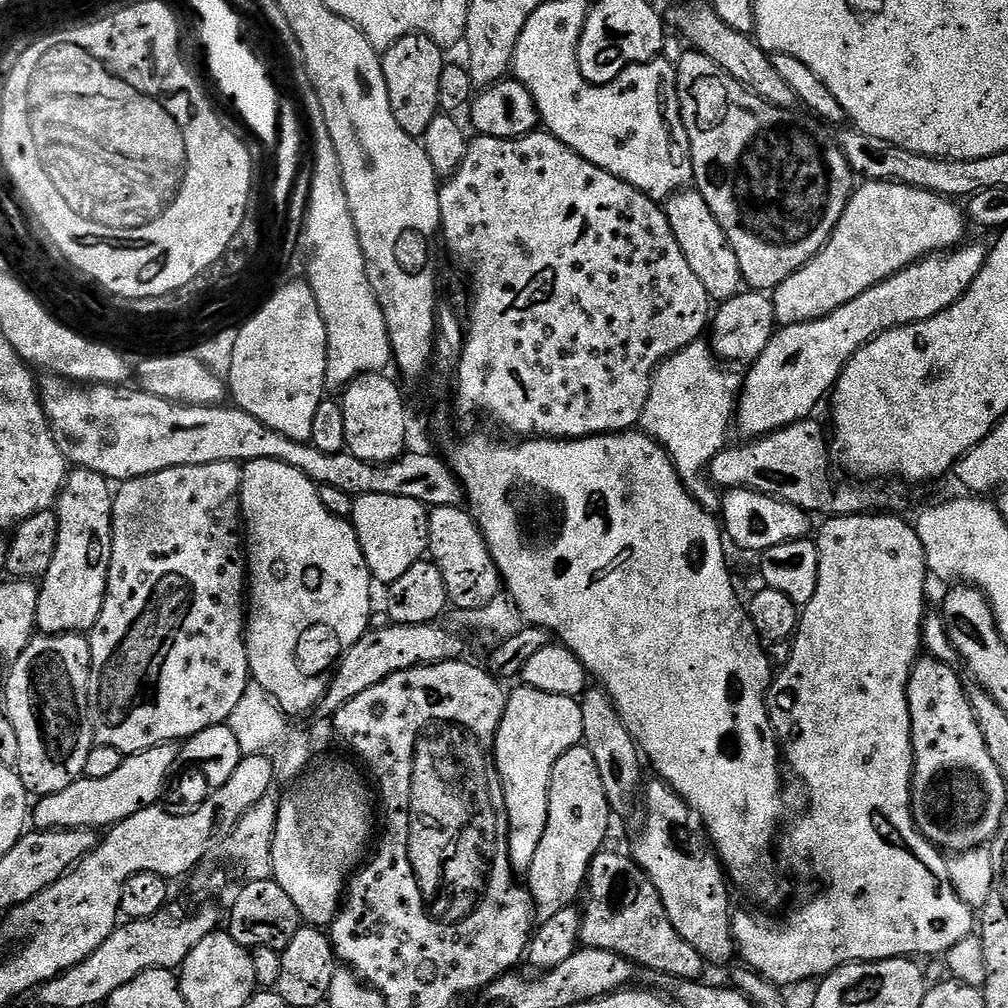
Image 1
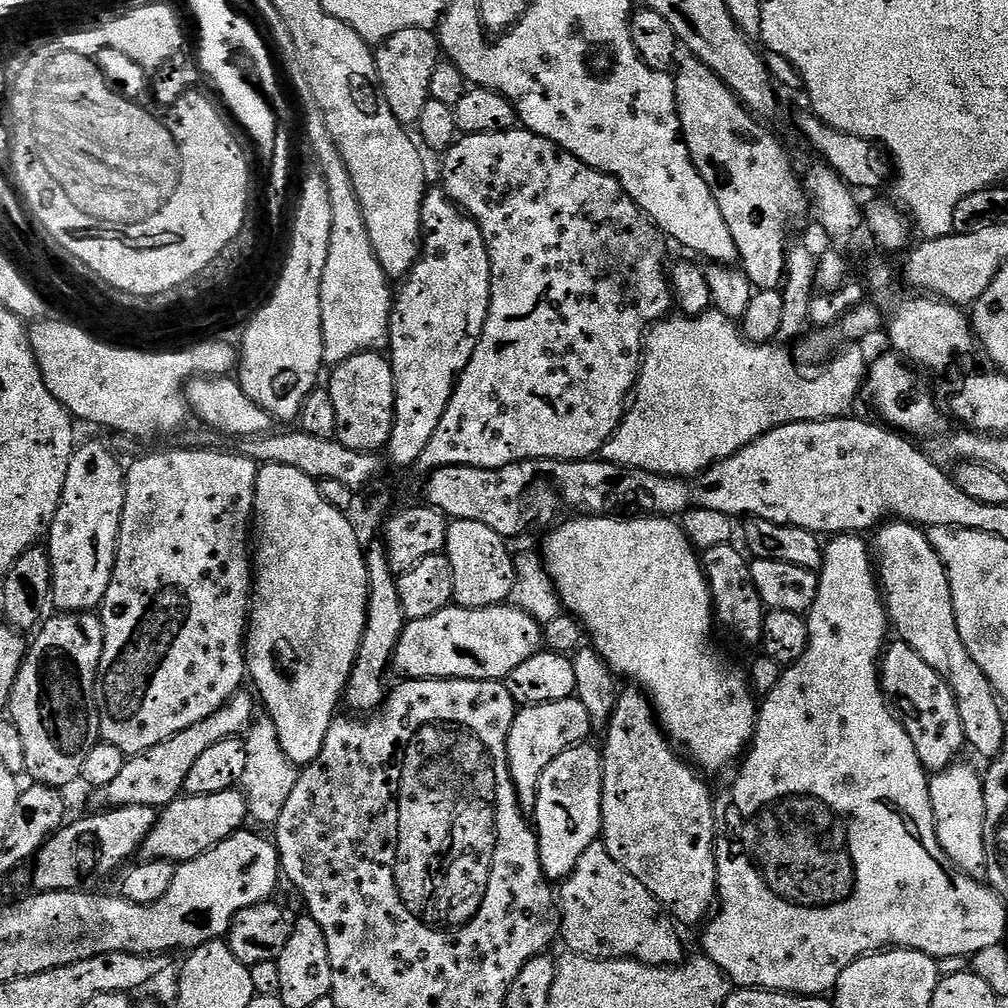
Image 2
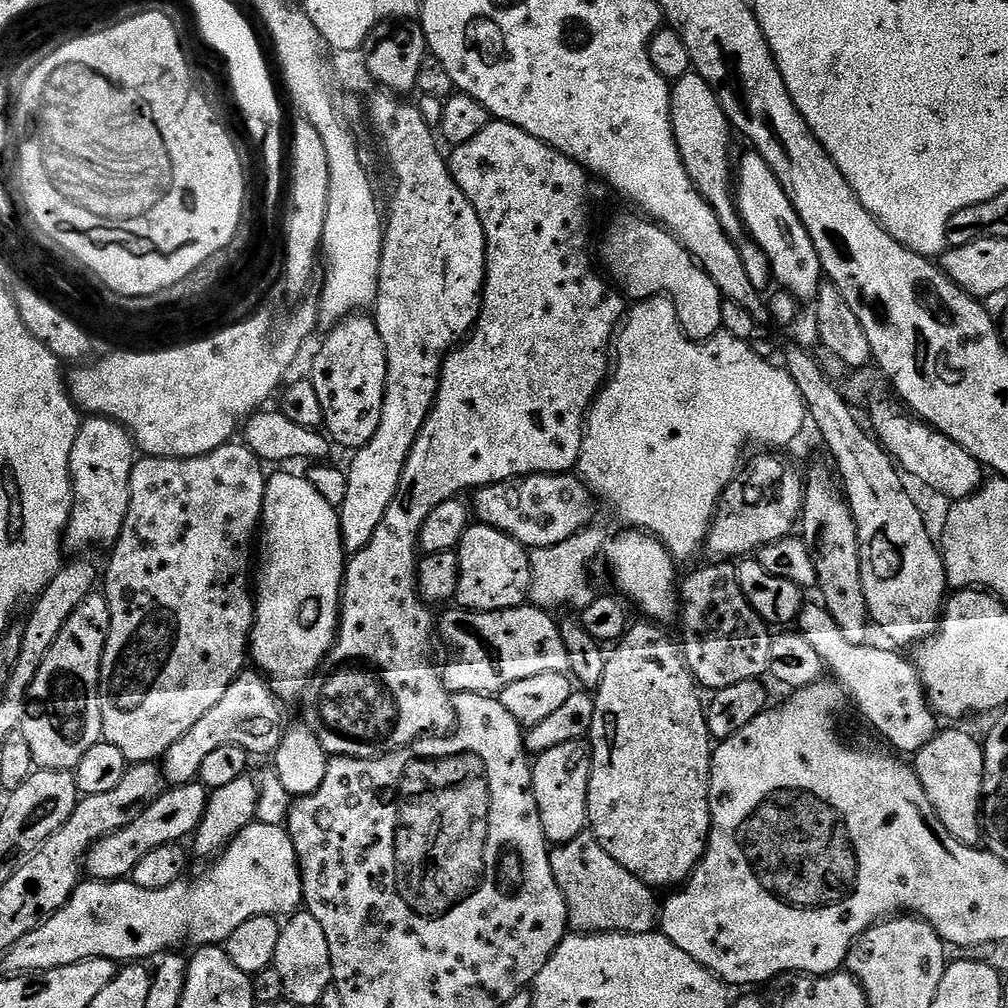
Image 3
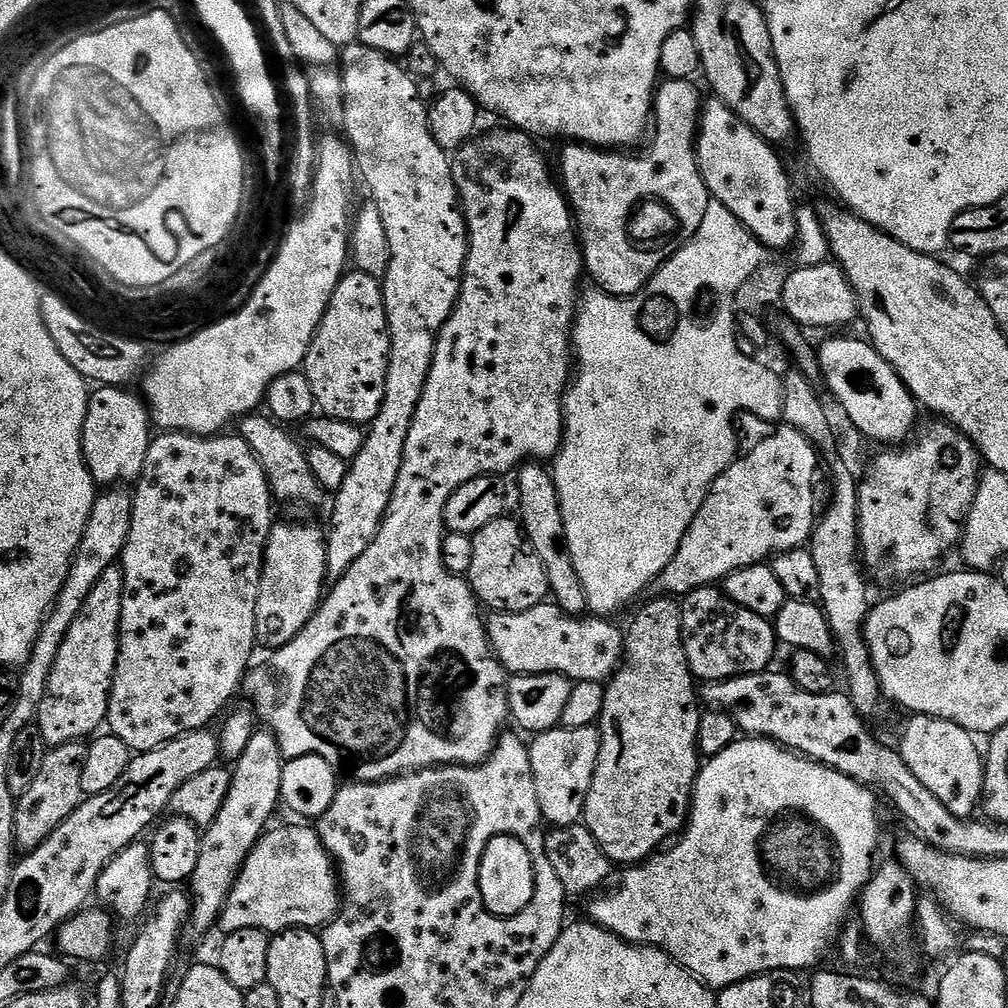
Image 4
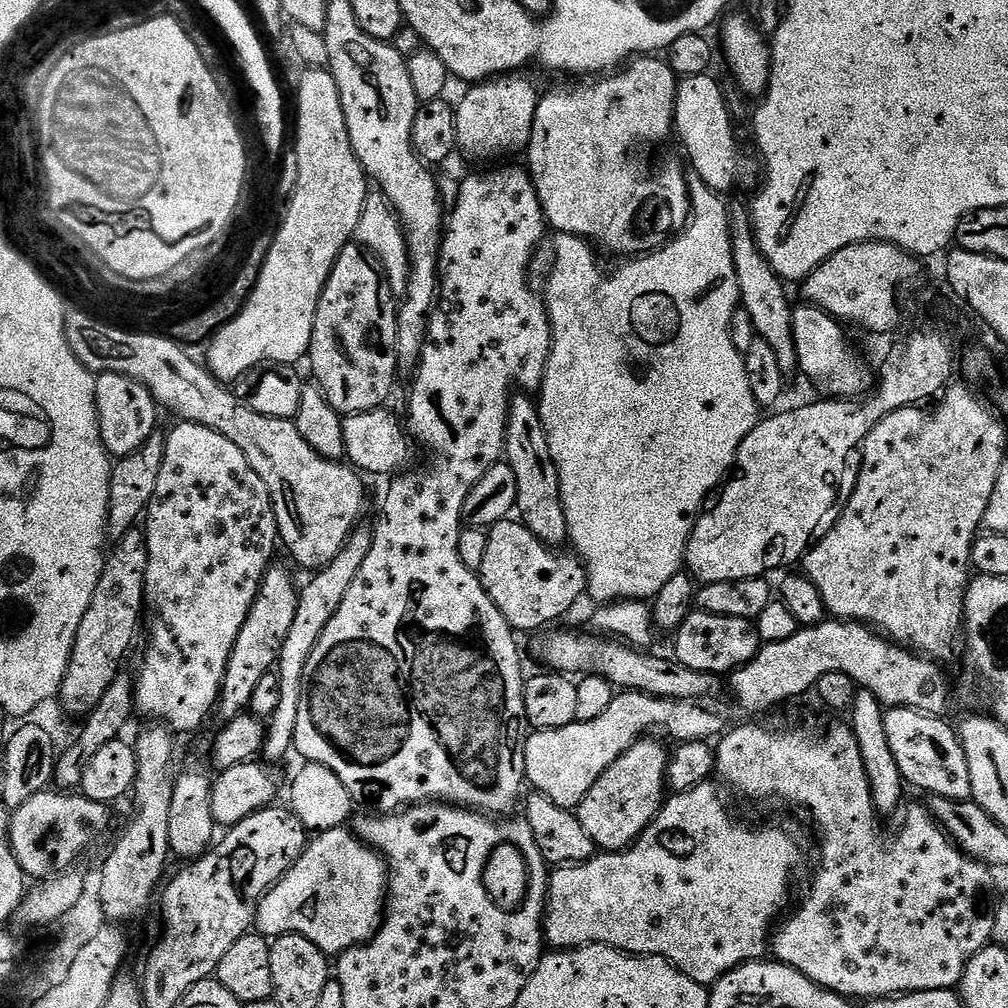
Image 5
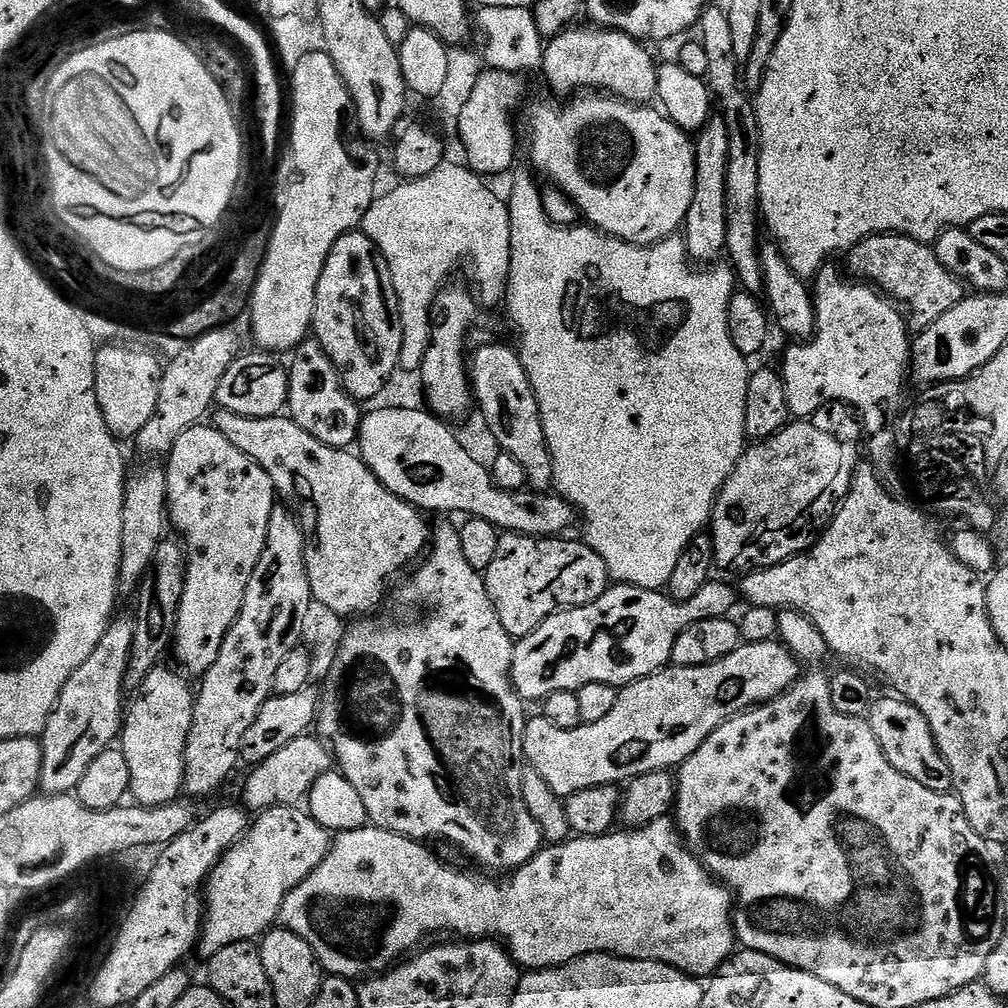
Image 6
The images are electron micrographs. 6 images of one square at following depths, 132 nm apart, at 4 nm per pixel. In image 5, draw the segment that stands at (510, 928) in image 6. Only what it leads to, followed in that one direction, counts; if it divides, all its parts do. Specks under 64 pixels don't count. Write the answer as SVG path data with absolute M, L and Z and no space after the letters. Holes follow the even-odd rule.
M705 782L685 792L669 795L664 801L664 807L652 819L648 829L641 834L635 844L624 851L601 851L592 859L585 860L583 864L565 864L557 867L548 881L548 902L544 918L545 941L556 950L583 948L585 944L594 943L609 944L620 952L631 952L633 956L660 956L671 962L679 972L705 986L715 984L739 964L750 964L754 960L765 959L770 948L774 925L781 919L780 911L788 904L792 875L800 864L800 844L784 828L771 828L768 824L762 825L761 828L751 828L748 824L736 824L735 818L724 809L728 804L727 798L724 797L725 789L719 783L716 783L717 785L712 783ZM347 827L331 828L313 835L304 853L292 863L292 869L268 889L256 908L254 924L261 936L301 936L314 942L325 956L336 958L341 952L367 944L372 939L384 913L387 890L388 866L384 857L376 849L368 847L355 831Z

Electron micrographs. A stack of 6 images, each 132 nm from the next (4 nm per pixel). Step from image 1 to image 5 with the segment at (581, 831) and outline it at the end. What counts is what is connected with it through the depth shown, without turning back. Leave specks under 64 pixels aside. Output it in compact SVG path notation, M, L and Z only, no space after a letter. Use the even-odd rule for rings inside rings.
M621 691L613 695L610 710L593 720L577 720L561 728L541 728L533 731L524 742L524 774L539 795L558 802L558 806L575 810L582 798L602 778L606 770L618 760L635 741L647 737L655 728L673 736L673 741L708 740L725 731L726 725L695 700L663 700L644 692Z

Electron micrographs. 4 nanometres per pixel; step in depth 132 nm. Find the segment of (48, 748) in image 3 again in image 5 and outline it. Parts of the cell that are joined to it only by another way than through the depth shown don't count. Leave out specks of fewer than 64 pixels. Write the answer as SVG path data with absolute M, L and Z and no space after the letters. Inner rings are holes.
M139 527L131 528L124 536L119 537L115 541L116 544L111 545L110 551L107 553L104 562L104 573L102 578L98 582L98 586L94 590L94 598L90 598L90 608L86 610L86 616L82 618L82 626L78 626L78 634L74 638L74 646L72 647L72 653L70 654L70 662L68 663L68 669L64 675L64 681L60 687L60 695L58 697L58 704L61 704L66 711L72 716L80 716L79 718L86 718L94 710L94 706L98 706L99 700L102 698L102 694L106 694L106 686L110 686L110 682L114 682L117 672L121 671L122 665L120 664L124 660L124 655L128 652L128 647L132 644L132 639L136 636L136 627L140 624L140 608L145 607L144 603L144 575L146 574L146 566L148 565L148 551L146 550L146 538L143 531Z

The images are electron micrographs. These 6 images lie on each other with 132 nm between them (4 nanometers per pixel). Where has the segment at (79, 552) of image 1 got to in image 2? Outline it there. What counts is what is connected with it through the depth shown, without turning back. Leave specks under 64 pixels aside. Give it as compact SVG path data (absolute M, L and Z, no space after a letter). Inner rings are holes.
M92 440L75 449L66 470L66 486L58 510L46 533L46 551L52 567L53 605L57 604L60 612L90 612L99 609L104 602L104 595L110 586L110 578L116 561L116 543L120 533L120 515L124 509L125 465L100 440Z

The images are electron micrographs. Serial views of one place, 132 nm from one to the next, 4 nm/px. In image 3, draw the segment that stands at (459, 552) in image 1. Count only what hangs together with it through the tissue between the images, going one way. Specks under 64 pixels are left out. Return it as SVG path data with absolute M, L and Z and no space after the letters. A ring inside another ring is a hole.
M469 523L462 534L458 558L458 590L455 603L470 612L501 612L519 608L532 591L529 549L489 524Z

